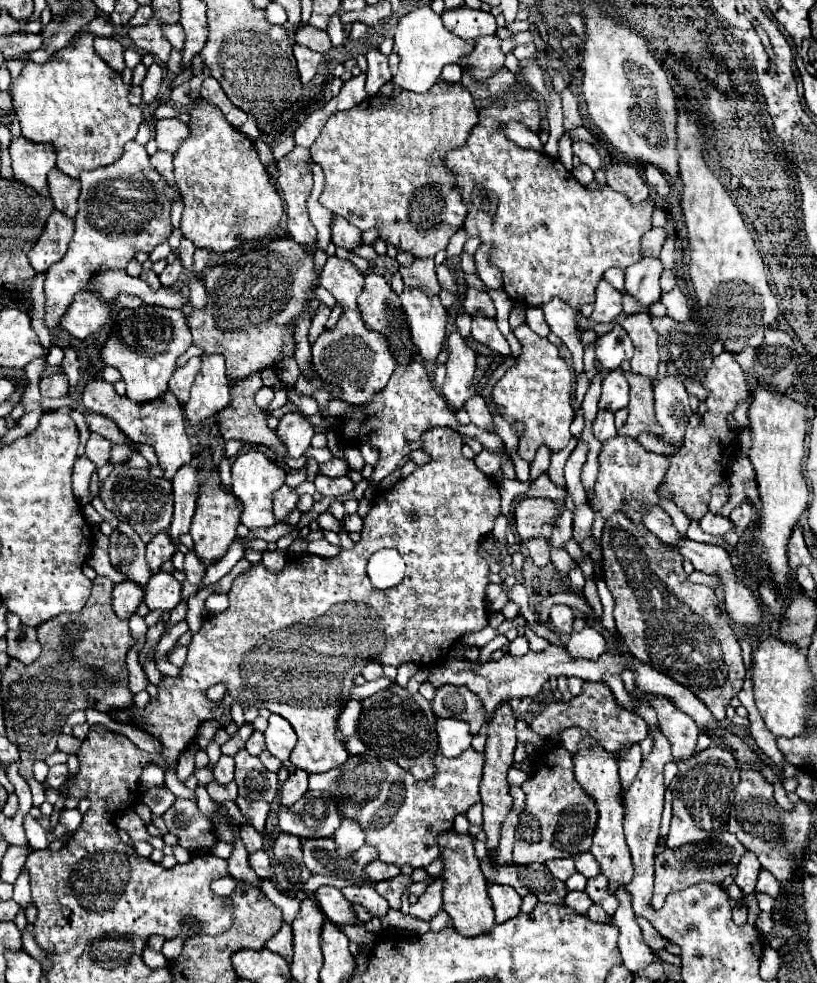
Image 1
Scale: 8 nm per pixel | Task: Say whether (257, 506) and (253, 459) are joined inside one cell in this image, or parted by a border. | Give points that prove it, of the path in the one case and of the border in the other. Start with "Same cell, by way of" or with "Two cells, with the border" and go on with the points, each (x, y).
Same cell, by way of (258, 483)

